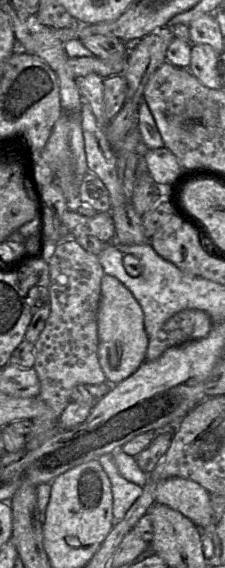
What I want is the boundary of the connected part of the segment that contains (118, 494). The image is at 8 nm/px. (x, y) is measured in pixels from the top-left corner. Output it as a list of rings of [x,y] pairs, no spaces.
[[[112,453],[98,458],[110,483],[113,496],[112,514],[115,521],[121,520],[143,492],[139,485],[126,480],[117,469]]]

